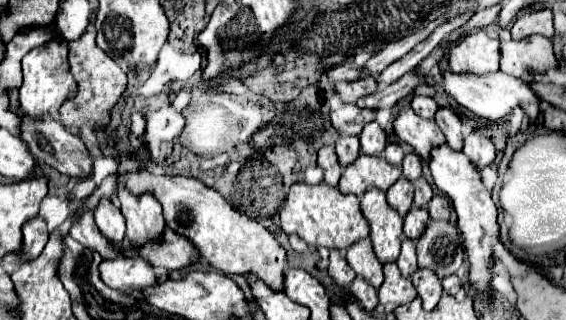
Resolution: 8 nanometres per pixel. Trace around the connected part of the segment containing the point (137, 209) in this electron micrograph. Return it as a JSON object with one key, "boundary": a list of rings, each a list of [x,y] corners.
{"boundary":[[[121,187],[117,199],[127,221],[129,247],[141,249],[141,245],[147,245],[149,241],[163,235],[165,219],[161,215],[161,205],[153,201],[151,195],[135,197],[125,187]]]}

